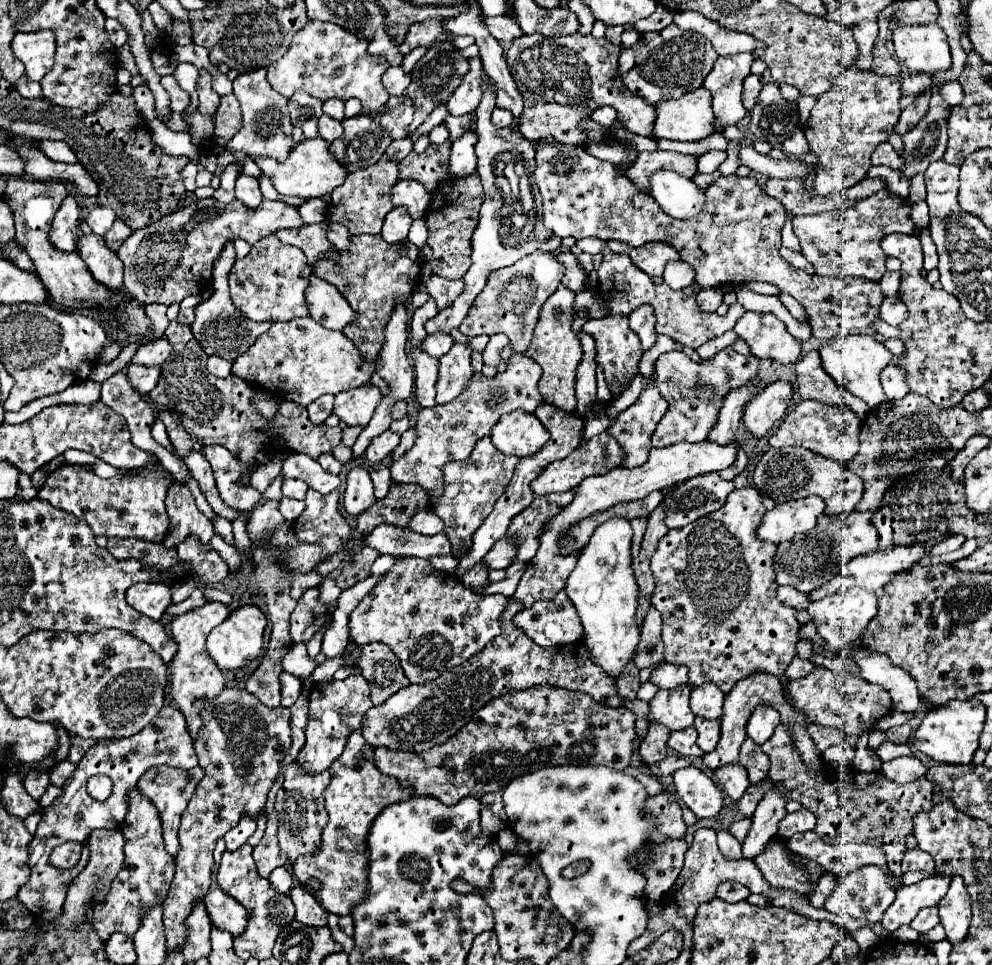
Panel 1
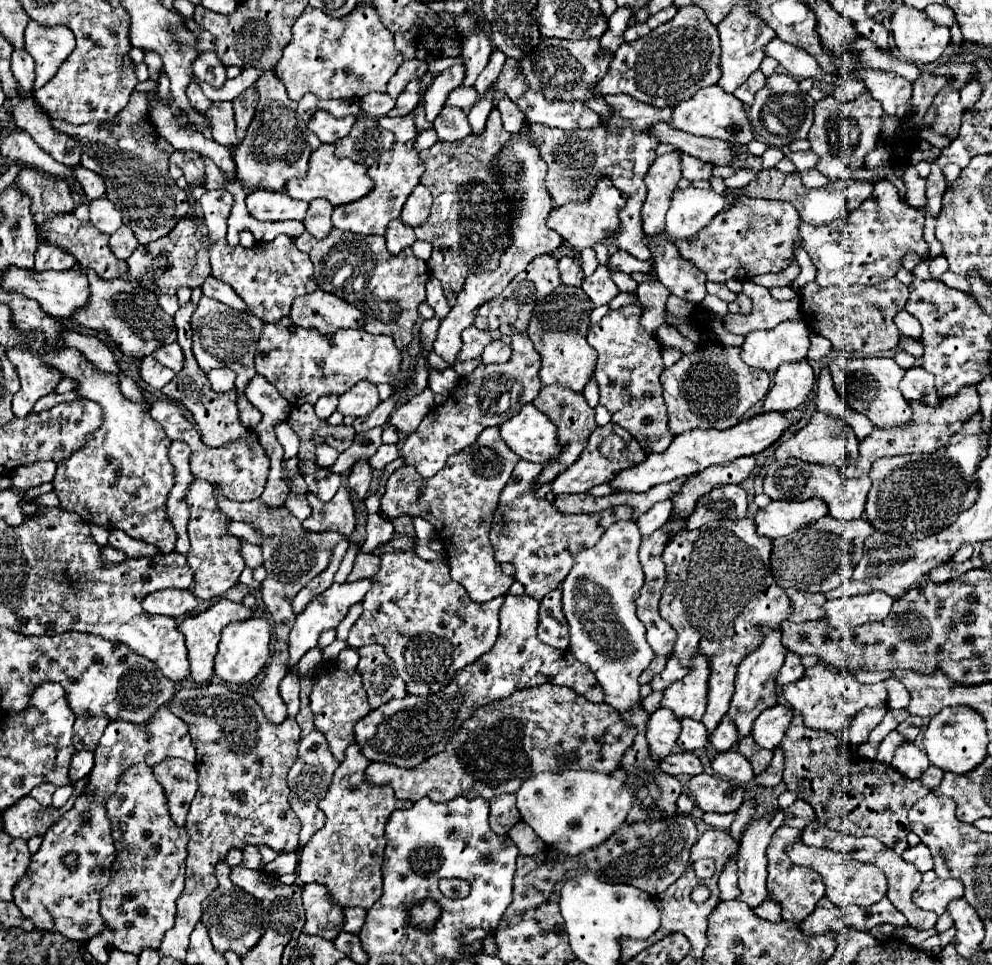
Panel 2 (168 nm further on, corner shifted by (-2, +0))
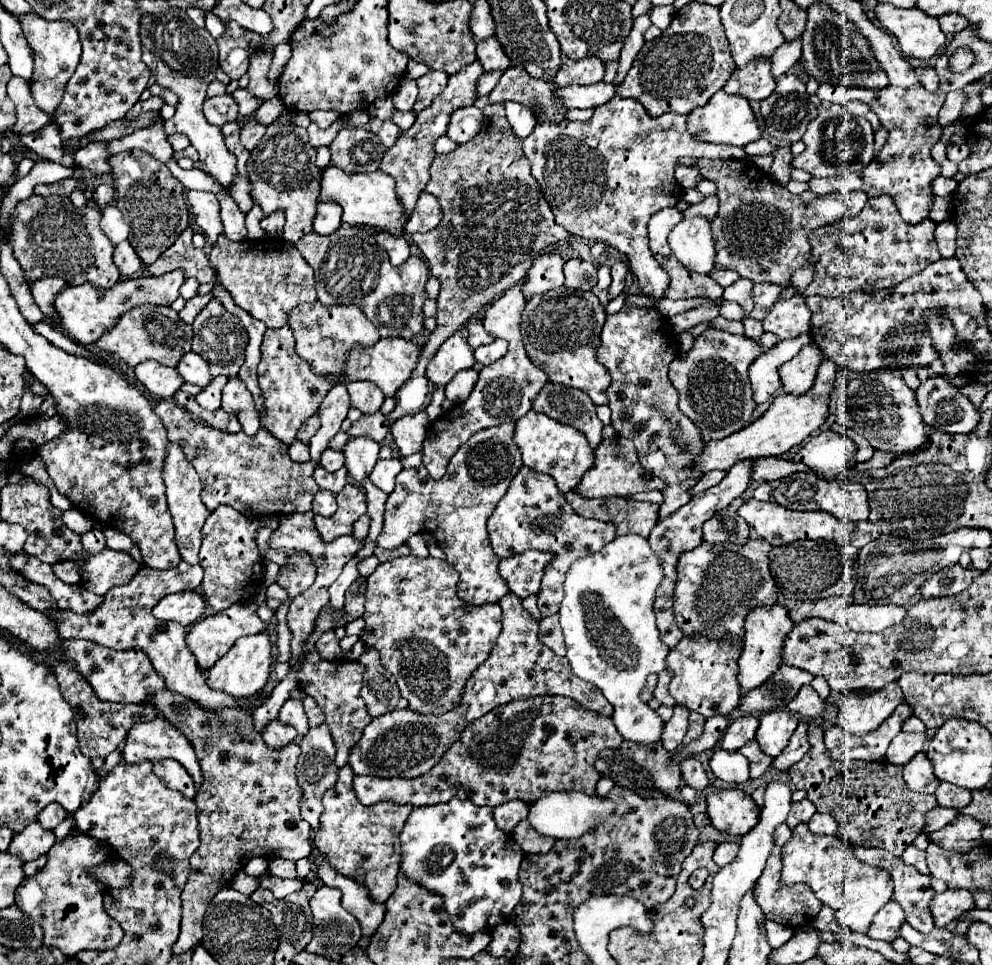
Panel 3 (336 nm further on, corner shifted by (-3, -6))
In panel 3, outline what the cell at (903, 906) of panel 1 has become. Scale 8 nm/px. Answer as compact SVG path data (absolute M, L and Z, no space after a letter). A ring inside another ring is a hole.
M944 891L944 893L938 893L934 895L934 901L932 901L932 915L934 915L934 923L936 927L946 927L952 919L964 915L966 911L972 911L976 905L974 905L974 899L972 899L972 893L970 891Z

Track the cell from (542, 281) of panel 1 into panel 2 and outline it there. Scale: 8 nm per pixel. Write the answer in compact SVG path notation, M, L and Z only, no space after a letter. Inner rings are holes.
M543 253L543 255L535 257L529 263L529 267L525 271L521 271L517 275L517 279L513 279L513 283L509 283L505 287L505 291L499 297L495 297L495 299L491 299L491 301L487 301L479 307L479 313L477 313L473 325L483 329L483 331L495 331L495 329L499 329L499 325L509 323L517 331L525 333L527 327L529 327L529 319L533 315L535 305L541 299L545 299L549 293L553 293L559 285L561 285L561 275L559 275L559 269L557 269L557 259L549 253Z

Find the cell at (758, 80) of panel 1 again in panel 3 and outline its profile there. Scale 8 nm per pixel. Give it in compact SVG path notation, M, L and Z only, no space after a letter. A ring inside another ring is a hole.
M754 59L746 67L736 69L728 83L724 85L726 93L736 93L742 95L750 101L762 101L770 97L776 89L776 79L772 77L770 71L770 59Z

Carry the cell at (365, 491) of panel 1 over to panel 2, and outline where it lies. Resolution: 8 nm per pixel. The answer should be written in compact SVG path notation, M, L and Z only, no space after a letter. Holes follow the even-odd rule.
M357 461L351 469L351 475L349 475L349 491L353 497L357 497L359 501L363 501L367 497L367 491L371 487L371 479L373 479L373 469L369 467L367 461Z

